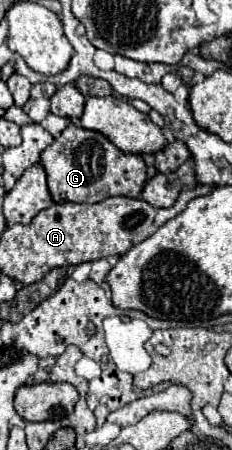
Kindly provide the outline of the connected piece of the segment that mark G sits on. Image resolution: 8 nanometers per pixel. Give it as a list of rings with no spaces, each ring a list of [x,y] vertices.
[[[77,125],[67,129],[41,153],[41,165],[47,173],[47,187],[57,203],[99,203],[107,197],[139,197],[147,183],[147,167],[141,155],[119,151],[103,133]]]

